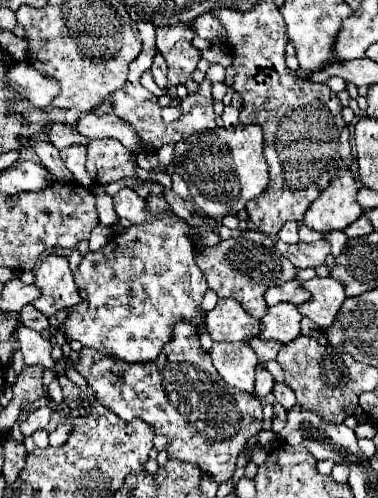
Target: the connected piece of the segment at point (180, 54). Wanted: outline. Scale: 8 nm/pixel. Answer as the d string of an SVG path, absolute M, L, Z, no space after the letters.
M178 22L172 26L156 28L156 34L158 34L156 48L168 64L168 88L166 90L172 98L178 98L176 86L186 84L192 78L196 64L202 58L200 50L192 46L196 32L190 26L190 22Z

